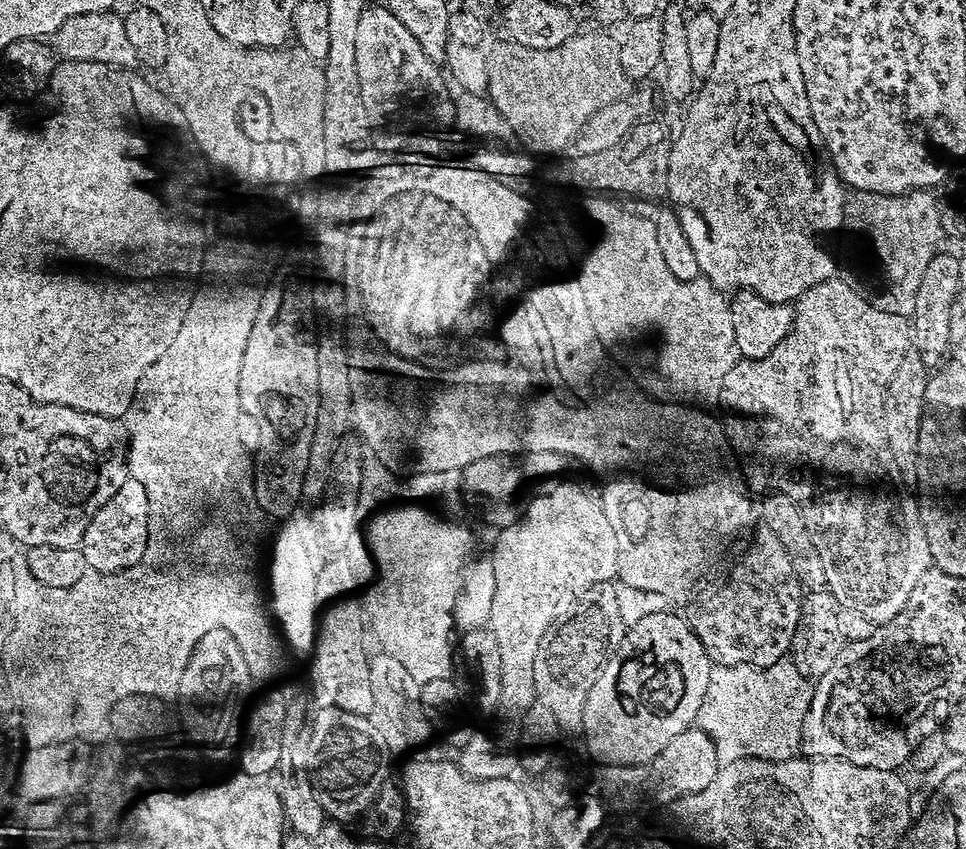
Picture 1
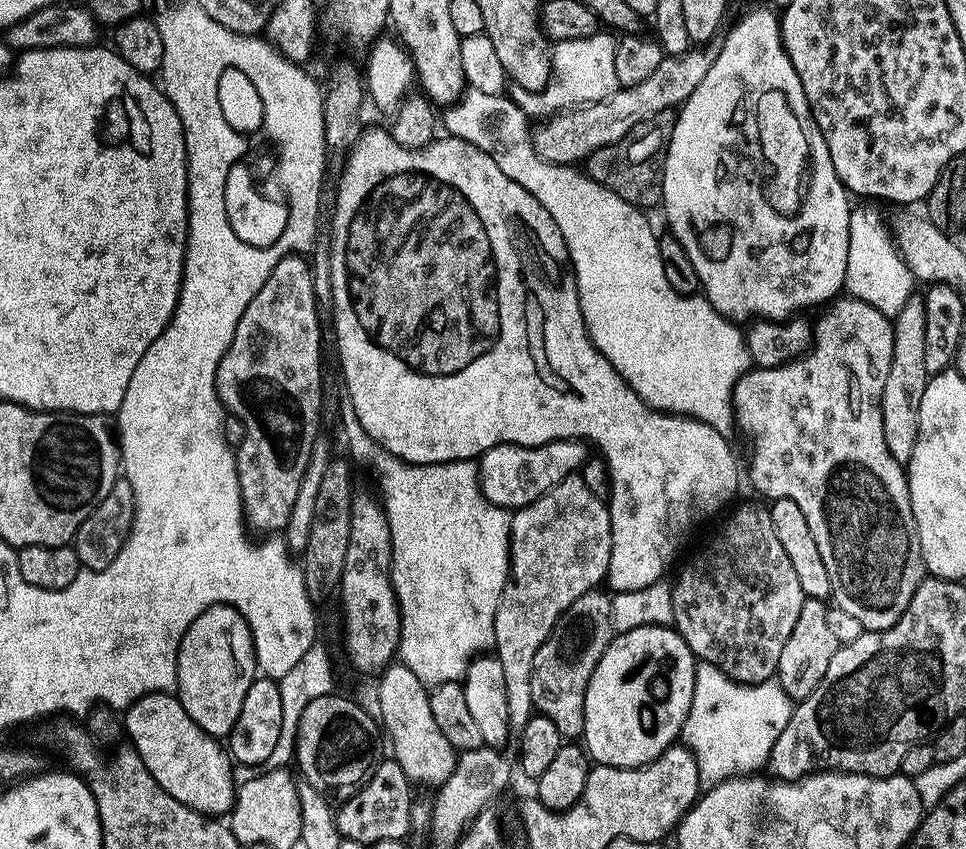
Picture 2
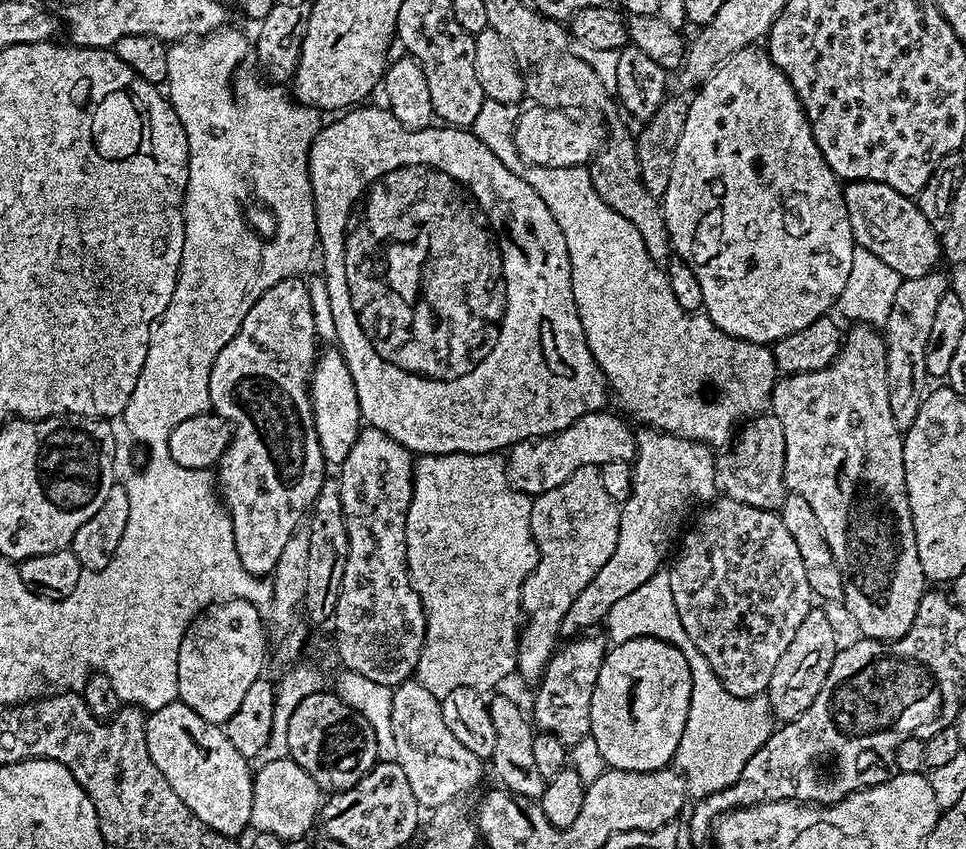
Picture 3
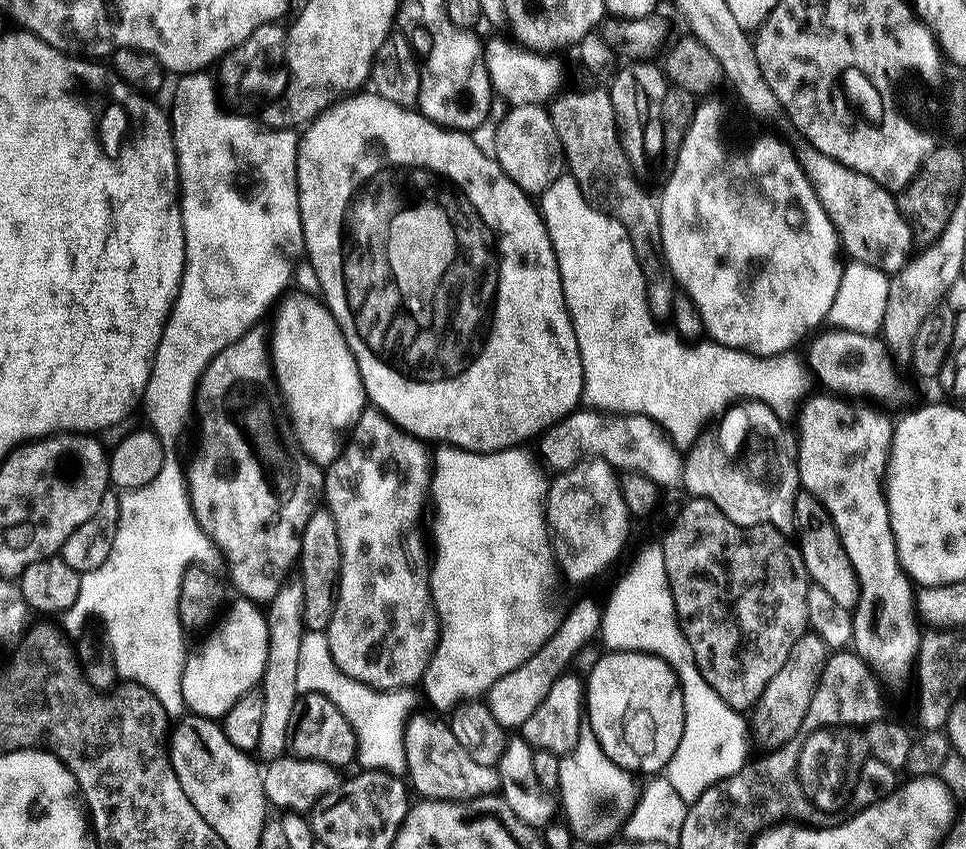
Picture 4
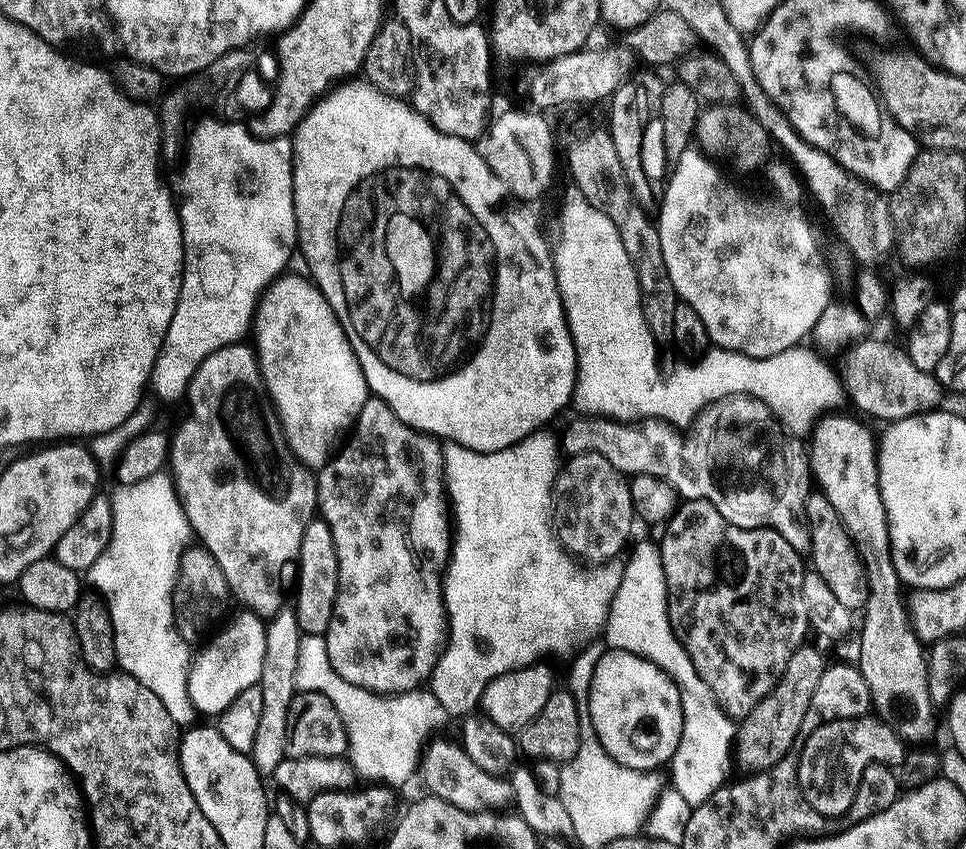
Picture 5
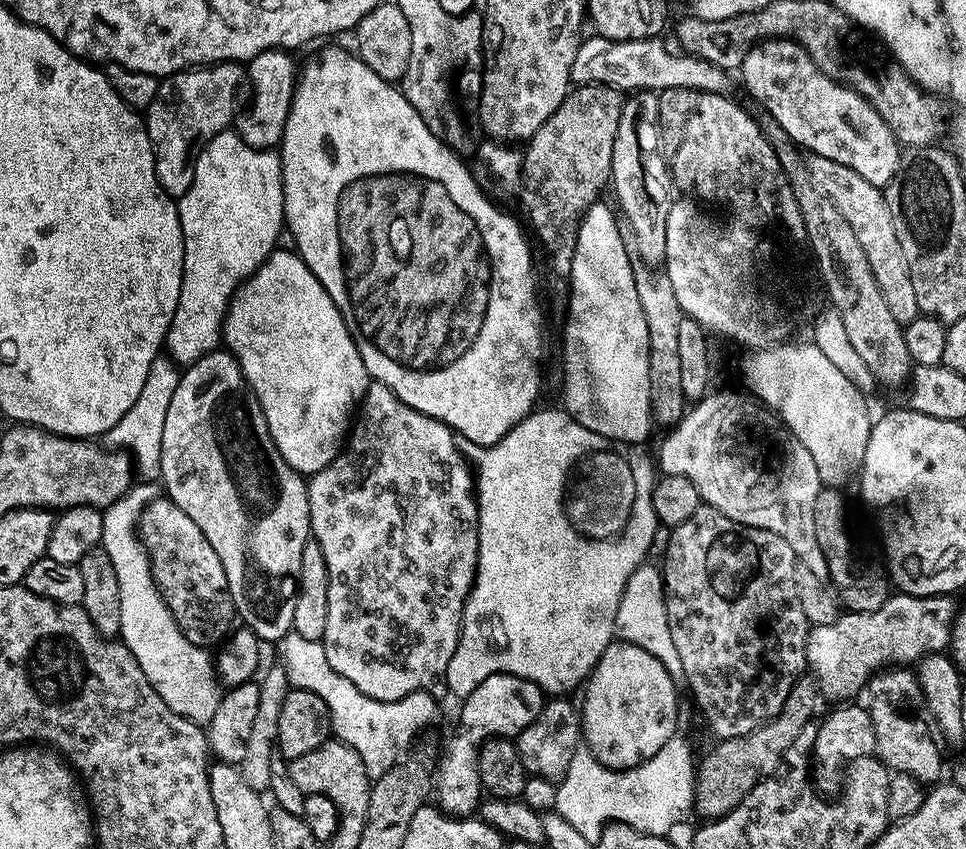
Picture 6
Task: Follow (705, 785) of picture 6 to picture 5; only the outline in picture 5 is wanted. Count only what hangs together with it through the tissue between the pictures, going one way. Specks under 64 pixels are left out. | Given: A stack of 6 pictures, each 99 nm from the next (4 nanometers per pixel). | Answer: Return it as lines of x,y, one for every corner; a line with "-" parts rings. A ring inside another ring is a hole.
801,646
794,650
794,658
786,662
786,670
774,690
770,690
770,694
766,694
766,698
762,698
762,702
758,702
758,706
754,706
754,710
750,710
750,714
739,721
734,741
734,764
741,768
742,773
765,772
794,746
802,718
809,709
810,698
826,667
823,654
816,648
808,647

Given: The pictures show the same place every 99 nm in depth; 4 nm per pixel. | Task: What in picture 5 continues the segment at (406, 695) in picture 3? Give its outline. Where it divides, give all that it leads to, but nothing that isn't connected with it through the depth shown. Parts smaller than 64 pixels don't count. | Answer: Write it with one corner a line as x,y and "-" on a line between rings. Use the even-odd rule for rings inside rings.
435,740
425,747
418,765
418,780
428,787
425,789
431,795
458,806
458,810
471,812
496,812
513,807
512,785
505,777
488,774
481,766
476,766
459,743

